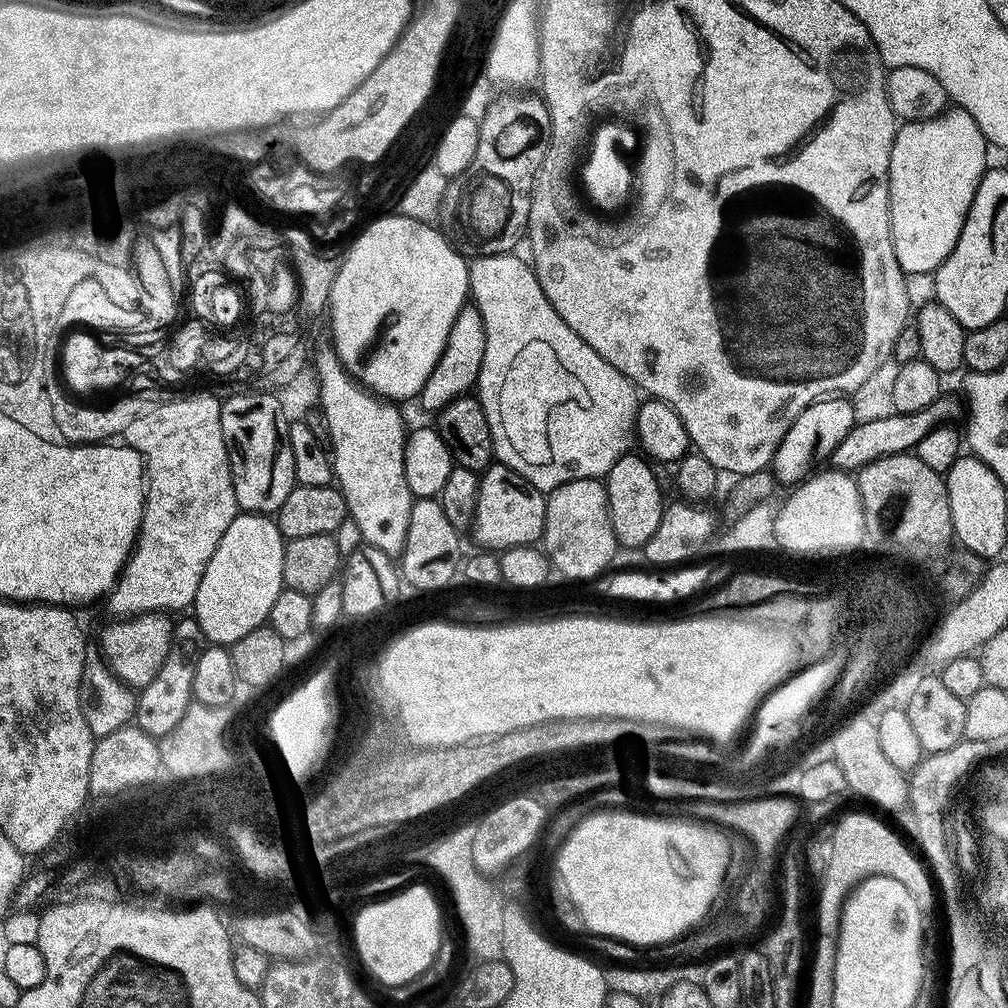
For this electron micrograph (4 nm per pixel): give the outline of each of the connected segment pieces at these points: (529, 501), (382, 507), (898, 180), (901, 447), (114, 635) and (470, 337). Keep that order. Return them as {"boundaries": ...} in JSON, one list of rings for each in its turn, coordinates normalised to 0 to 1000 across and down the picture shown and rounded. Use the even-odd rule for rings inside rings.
{"boundaries":[[[[490,458],[475,473],[472,510],[466,528],[472,531],[475,543],[480,546],[531,541],[540,530],[543,501],[541,489],[531,484],[522,474],[518,474],[518,470]]],[[[324,348],[313,350],[312,369],[317,382],[316,404],[320,406],[323,415],[323,433],[327,438],[329,470],[332,479],[341,491],[346,513],[349,513],[358,526],[360,539],[379,546],[384,552],[396,553],[403,538],[403,526],[407,522],[407,506],[411,495],[407,482],[403,482],[401,413],[393,406],[396,404],[390,398],[374,393],[372,389],[365,388],[356,377],[352,377],[343,368],[332,348]]],[[[947,105],[922,119],[902,119],[890,126],[887,145],[883,149],[881,207],[887,252],[891,256],[894,269],[902,275],[913,274],[916,270],[928,271],[942,252],[942,248],[946,248],[950,232],[954,232],[962,200],[966,200],[970,181],[981,166],[980,150],[982,144],[974,129],[970,129],[970,121],[966,121],[966,117],[962,117],[962,113],[956,108]]],[[[940,391],[934,392],[933,396],[928,397],[919,407],[910,409],[887,409],[882,414],[872,415],[866,418],[855,418],[848,420],[839,435],[835,436],[823,453],[823,460],[826,465],[848,469],[857,464],[863,458],[867,458],[876,452],[886,452],[896,448],[904,449],[923,431],[923,427],[934,424],[938,419],[944,419],[948,413],[948,408],[953,408],[954,401],[951,396]],[[952,400],[952,401],[951,401]]],[[[145,607],[140,611],[115,613],[99,627],[97,642],[103,658],[109,666],[123,679],[132,685],[149,681],[153,669],[161,665],[165,649],[169,645],[173,615],[170,610],[161,607]]],[[[464,300],[454,312],[454,315],[450,315],[450,323],[446,323],[446,335],[442,335],[442,343],[427,375],[423,375],[423,383],[419,383],[415,400],[426,411],[432,411],[454,394],[465,392],[472,385],[472,376],[476,374],[478,351],[482,351],[482,327],[478,312],[473,308],[471,301]]]]}

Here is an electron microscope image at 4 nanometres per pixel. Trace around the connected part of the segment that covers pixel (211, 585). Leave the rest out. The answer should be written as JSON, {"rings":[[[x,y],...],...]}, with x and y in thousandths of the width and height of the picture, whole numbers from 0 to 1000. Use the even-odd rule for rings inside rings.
{"rings":[[[243,508],[232,513],[200,569],[200,577],[196,577],[192,613],[200,621],[203,636],[214,641],[229,641],[265,616],[272,593],[283,584],[280,569],[283,539],[282,531],[269,511]]]}

